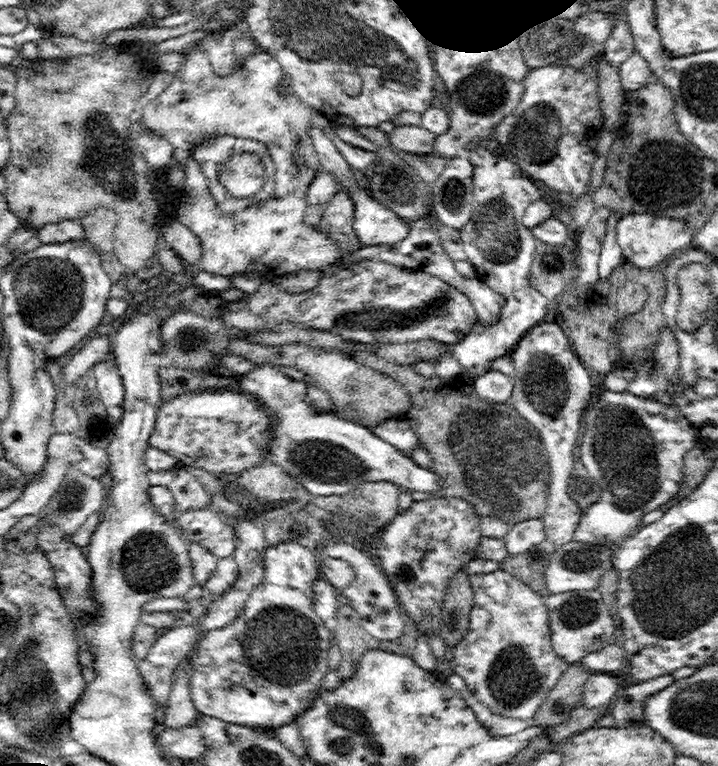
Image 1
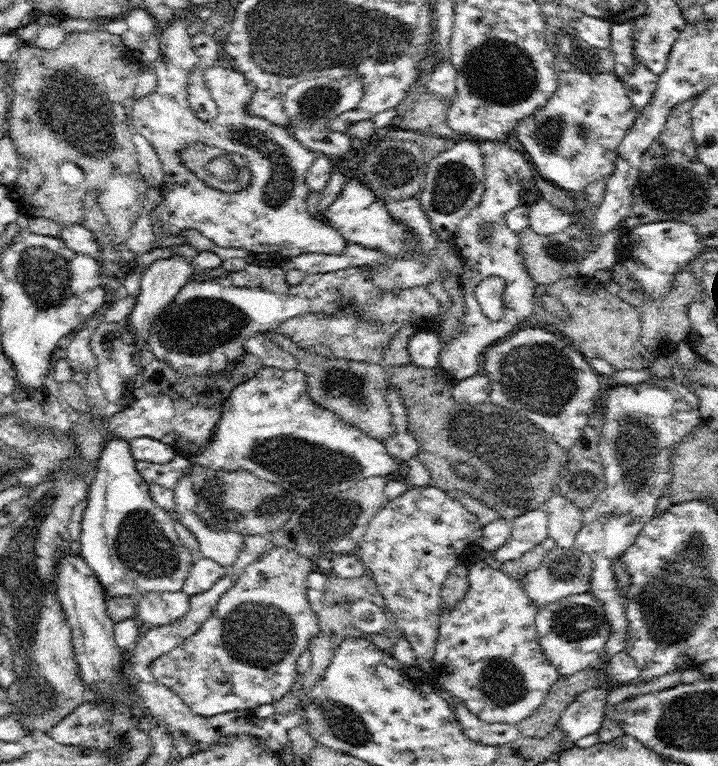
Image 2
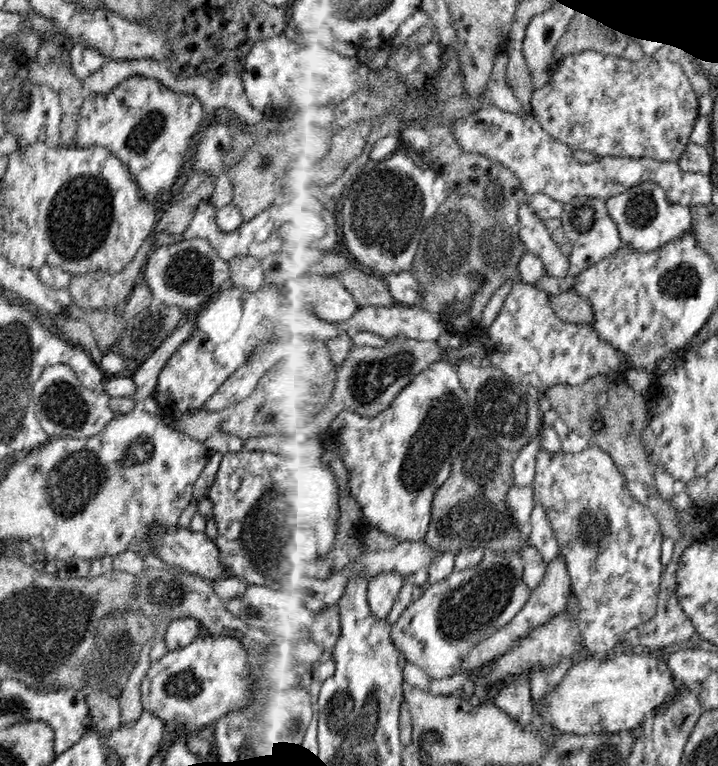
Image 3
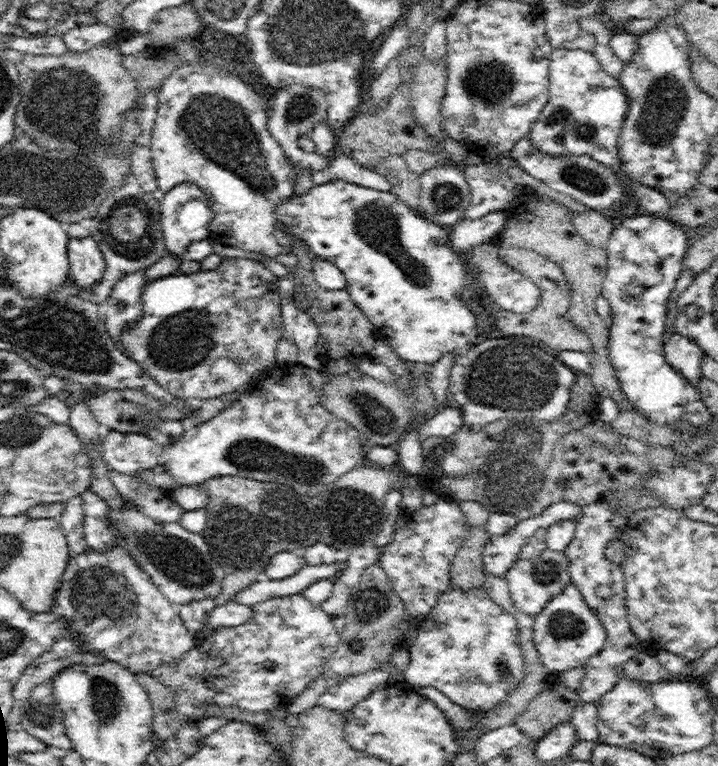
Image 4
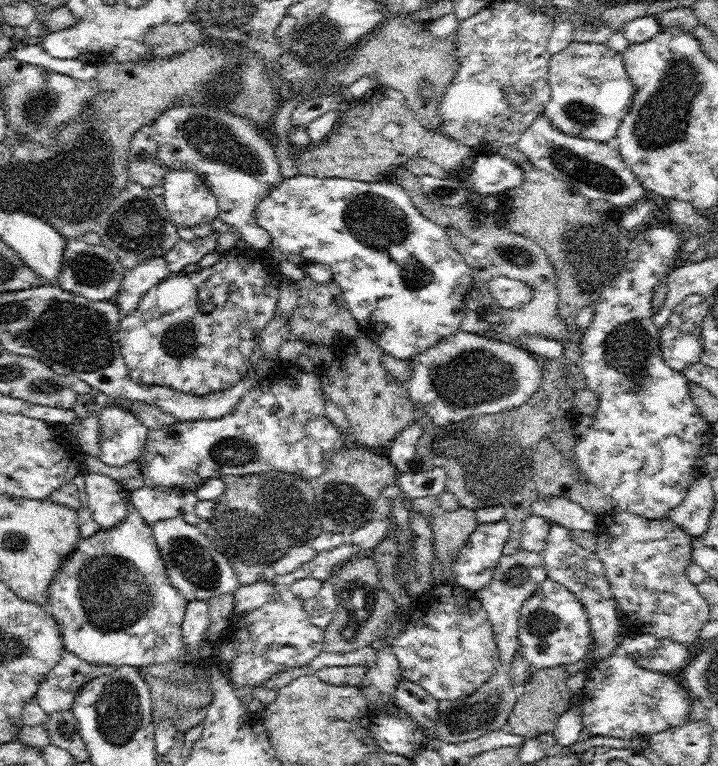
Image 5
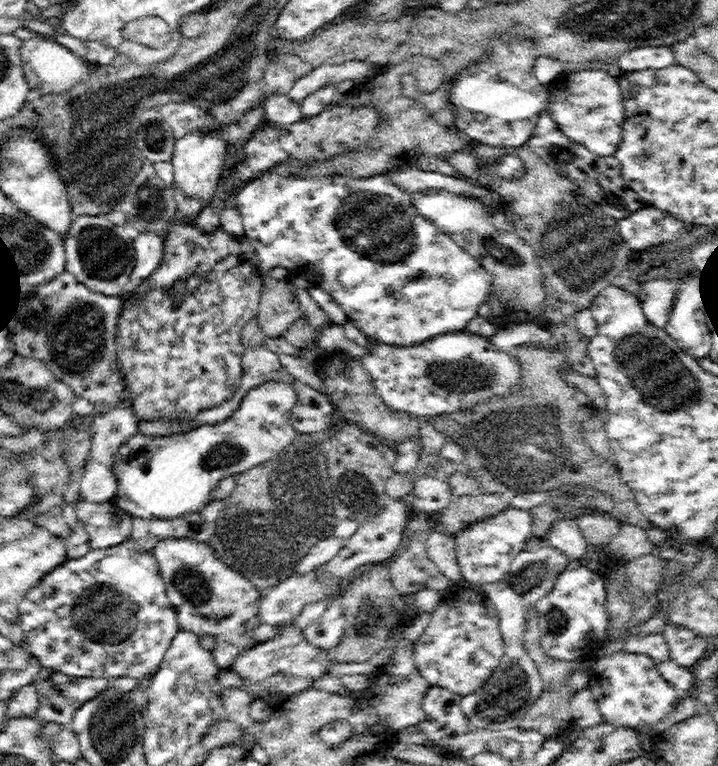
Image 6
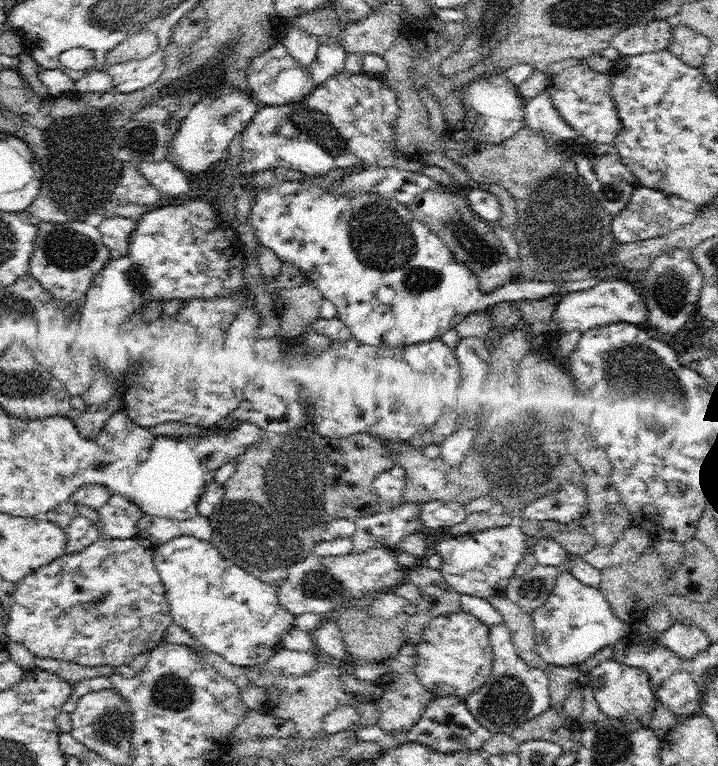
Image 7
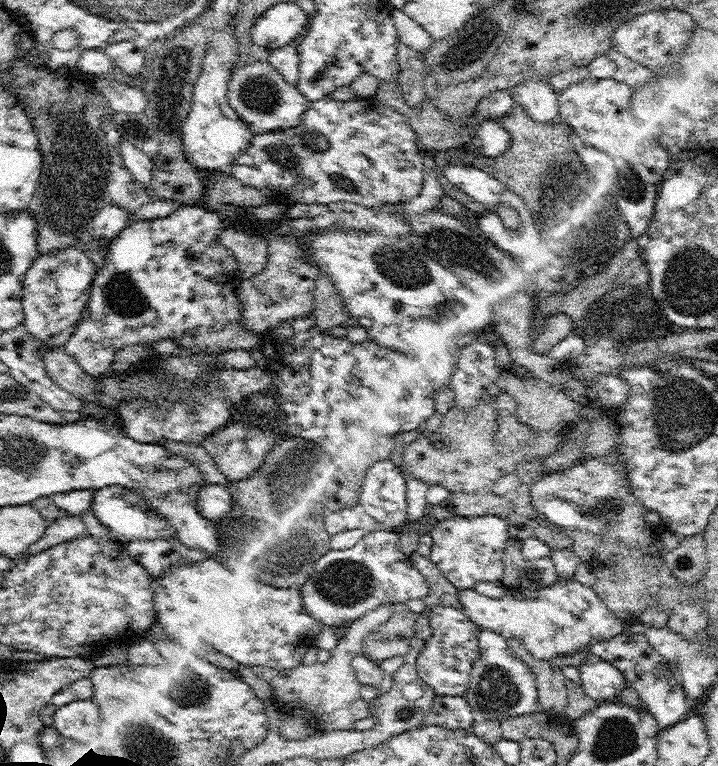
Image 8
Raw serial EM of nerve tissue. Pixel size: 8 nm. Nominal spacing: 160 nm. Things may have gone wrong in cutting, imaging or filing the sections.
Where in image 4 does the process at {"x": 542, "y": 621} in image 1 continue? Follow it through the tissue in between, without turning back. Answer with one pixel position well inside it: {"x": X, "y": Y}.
{"x": 469, "y": 649}

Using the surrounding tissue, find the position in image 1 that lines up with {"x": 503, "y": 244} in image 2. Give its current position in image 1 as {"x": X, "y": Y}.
{"x": 511, "y": 247}

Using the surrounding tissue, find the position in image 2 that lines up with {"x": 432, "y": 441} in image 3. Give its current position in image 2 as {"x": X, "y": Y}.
{"x": 283, "y": 459}

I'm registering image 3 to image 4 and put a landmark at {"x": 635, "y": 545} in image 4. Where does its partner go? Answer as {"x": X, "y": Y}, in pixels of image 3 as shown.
{"x": 570, "y": 140}

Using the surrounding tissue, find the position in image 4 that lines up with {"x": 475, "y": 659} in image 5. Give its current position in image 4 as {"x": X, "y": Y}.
{"x": 483, "y": 661}

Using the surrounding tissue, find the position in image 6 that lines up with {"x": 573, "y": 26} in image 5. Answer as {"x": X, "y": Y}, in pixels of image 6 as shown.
{"x": 575, "y": 44}

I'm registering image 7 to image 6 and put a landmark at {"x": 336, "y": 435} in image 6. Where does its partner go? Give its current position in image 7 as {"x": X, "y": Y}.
{"x": 332, "y": 446}

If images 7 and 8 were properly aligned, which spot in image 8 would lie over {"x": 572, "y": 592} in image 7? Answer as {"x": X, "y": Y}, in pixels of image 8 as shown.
{"x": 570, "y": 589}

